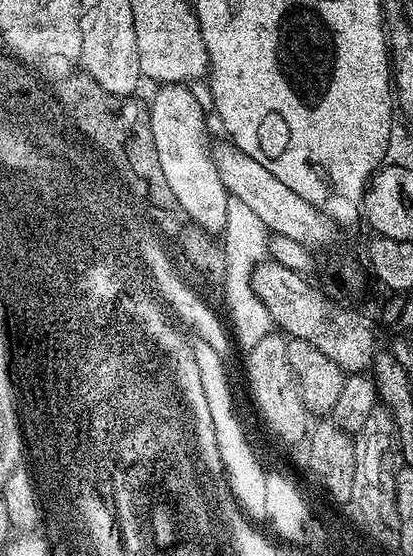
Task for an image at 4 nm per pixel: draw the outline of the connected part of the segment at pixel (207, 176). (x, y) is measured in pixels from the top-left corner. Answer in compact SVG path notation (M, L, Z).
M168 83L159 86L157 90L154 100L148 105L148 112L164 178L172 188L172 193L176 193L176 201L180 201L184 213L192 217L195 228L206 233L225 232L226 210L231 196L224 181L220 181L220 173L211 151L212 143L206 140L207 112L198 104L189 86Z

